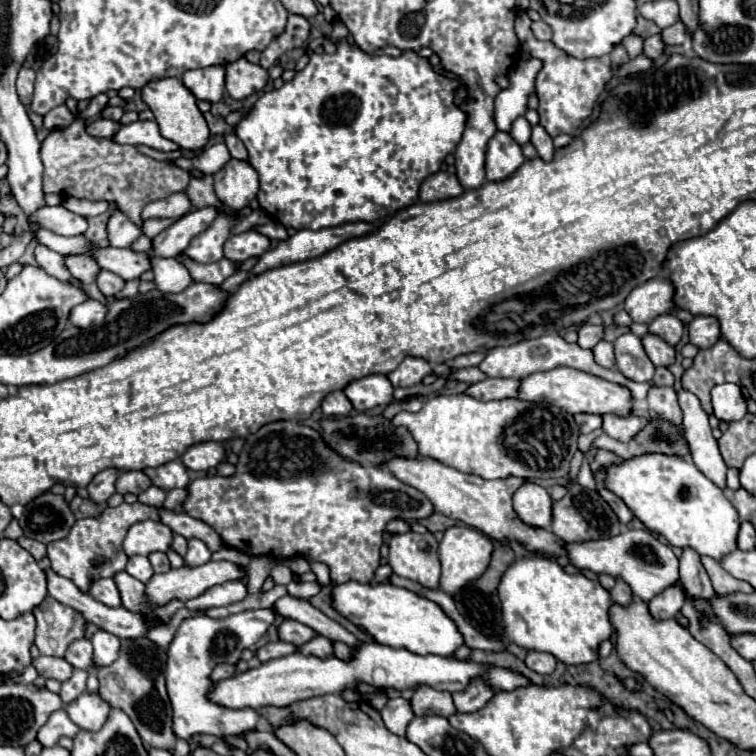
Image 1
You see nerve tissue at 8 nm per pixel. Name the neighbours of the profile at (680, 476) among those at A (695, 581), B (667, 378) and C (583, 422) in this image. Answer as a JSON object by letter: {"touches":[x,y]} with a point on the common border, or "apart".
{"A":{"touches":[694,549]},"B":"apart","C":"apart"}

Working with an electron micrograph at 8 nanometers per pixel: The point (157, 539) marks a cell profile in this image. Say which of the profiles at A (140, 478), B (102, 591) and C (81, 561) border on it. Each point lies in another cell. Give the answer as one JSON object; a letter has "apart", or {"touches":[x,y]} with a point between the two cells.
{"A":"apart","B":"apart","C":{"touches":[129,529]}}

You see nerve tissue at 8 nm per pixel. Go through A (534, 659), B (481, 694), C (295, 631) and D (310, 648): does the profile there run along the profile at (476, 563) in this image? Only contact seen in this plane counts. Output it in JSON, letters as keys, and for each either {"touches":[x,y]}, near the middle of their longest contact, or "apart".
{"A":"apart","B":"apart","C":"apart","D":"apart"}

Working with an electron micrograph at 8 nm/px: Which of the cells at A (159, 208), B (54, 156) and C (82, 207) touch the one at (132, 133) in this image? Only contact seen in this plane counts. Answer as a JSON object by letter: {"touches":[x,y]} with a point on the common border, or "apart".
{"A":"apart","B":{"touches":[121,143]},"C":"apart"}

